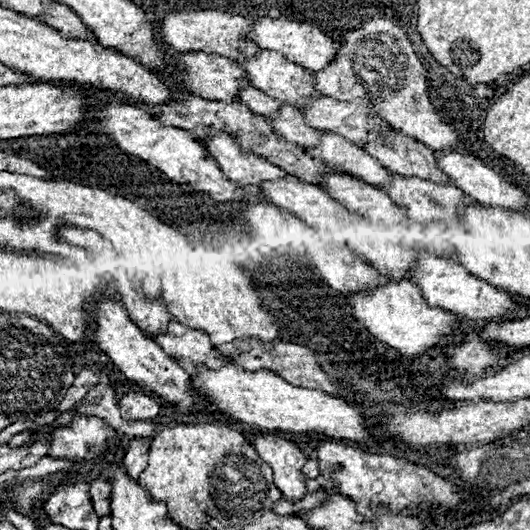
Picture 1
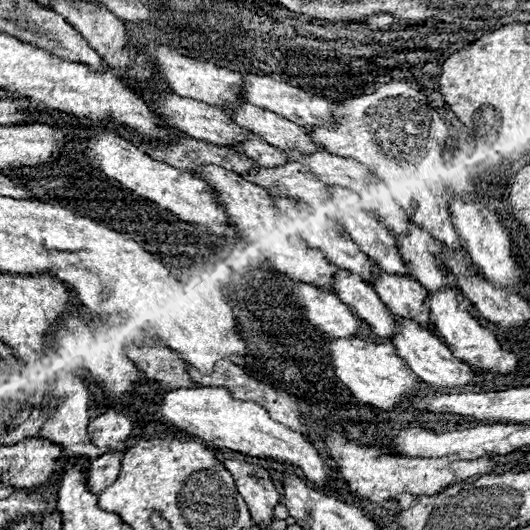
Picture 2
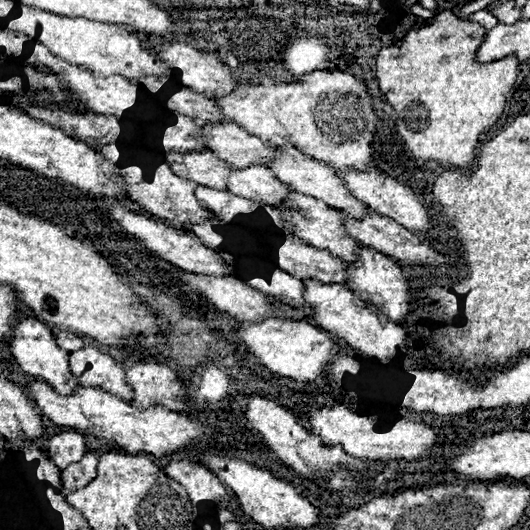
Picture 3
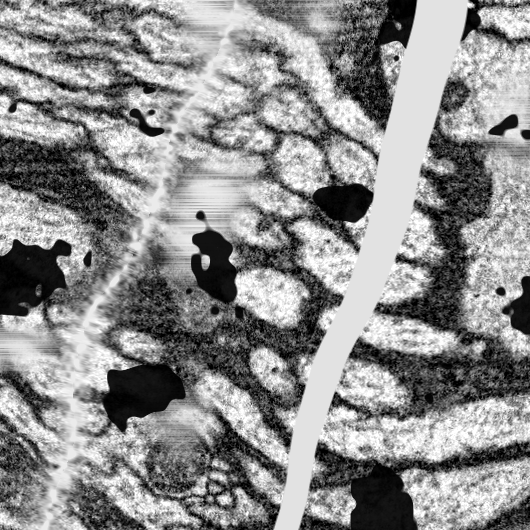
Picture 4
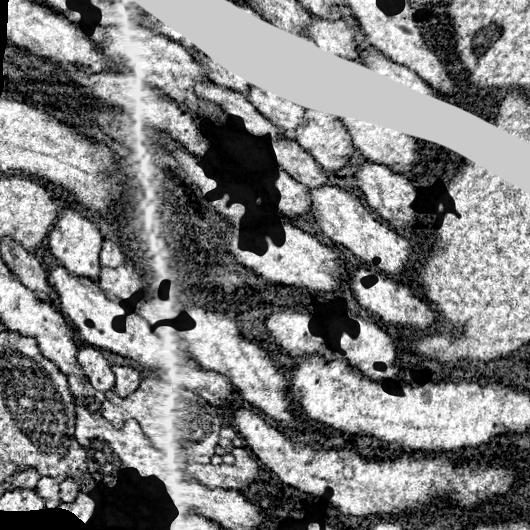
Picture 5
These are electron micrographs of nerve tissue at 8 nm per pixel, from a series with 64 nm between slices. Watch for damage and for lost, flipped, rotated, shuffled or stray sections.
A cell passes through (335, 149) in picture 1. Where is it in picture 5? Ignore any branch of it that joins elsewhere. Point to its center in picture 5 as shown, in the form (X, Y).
(272, 101)

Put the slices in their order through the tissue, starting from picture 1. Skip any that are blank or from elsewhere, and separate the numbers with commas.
1, 2, 3, 4, 5

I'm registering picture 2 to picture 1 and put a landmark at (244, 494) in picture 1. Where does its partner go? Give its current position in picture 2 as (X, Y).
(215, 518)

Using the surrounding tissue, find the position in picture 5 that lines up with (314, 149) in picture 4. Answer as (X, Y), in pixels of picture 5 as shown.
(346, 133)

